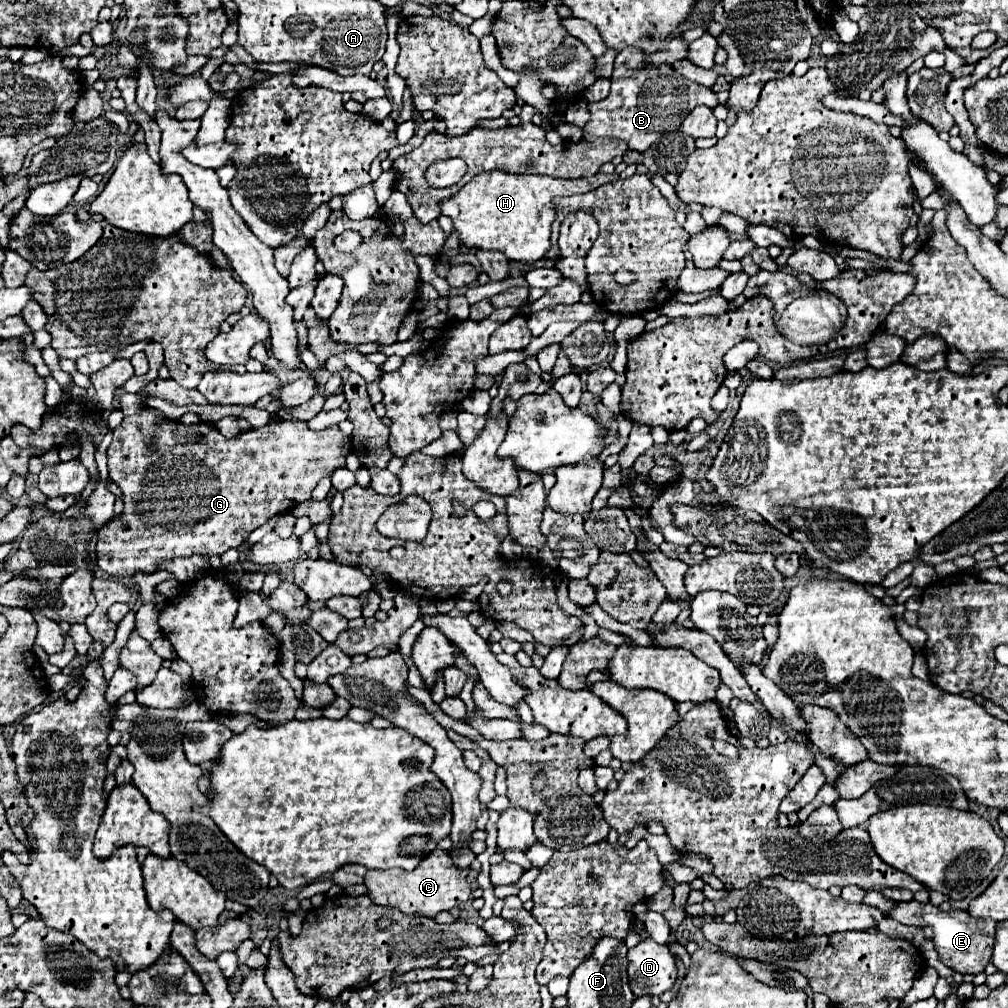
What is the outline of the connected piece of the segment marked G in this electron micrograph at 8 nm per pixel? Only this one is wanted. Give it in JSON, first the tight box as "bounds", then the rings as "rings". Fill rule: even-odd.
{"bounds":[97,409,351,577],"rings":[[[145,409],[141,415],[135,417],[125,417],[125,421],[113,431],[113,443],[107,451],[109,457],[109,479],[113,483],[117,483],[117,487],[123,491],[123,515],[119,519],[113,519],[109,523],[105,523],[98,533],[97,541],[97,565],[103,571],[107,571],[109,575],[115,577],[133,577],[135,573],[157,573],[161,567],[161,561],[171,561],[175,557],[191,557],[191,555],[223,555],[229,549],[237,549],[243,545],[243,541],[249,537],[251,531],[255,531],[257,527],[265,525],[271,517],[291,511],[295,505],[311,499],[313,489],[317,487],[317,483],[321,481],[321,477],[331,475],[335,469],[345,467],[345,457],[351,453],[351,445],[349,445],[349,437],[345,433],[339,431],[337,425],[323,429],[323,431],[311,431],[307,427],[305,421],[271,421],[261,429],[251,429],[251,431],[243,431],[233,439],[225,439],[215,425],[211,423],[195,423],[195,425],[183,425],[179,421],[169,421],[165,419],[159,411],[155,409]],[[151,437],[159,437],[157,447],[147,447],[147,443],[151,441]],[[123,523],[129,525],[129,529],[123,531]]]}

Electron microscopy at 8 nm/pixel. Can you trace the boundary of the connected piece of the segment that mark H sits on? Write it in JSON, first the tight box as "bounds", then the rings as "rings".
{"bounds":[439,171,615,263],"rings":[[[487,171],[475,175],[455,195],[443,199],[439,207],[441,215],[451,217],[453,229],[459,231],[459,241],[467,249],[493,249],[503,253],[507,259],[533,263],[535,259],[543,259],[551,247],[549,235],[551,223],[555,219],[551,203],[553,197],[587,193],[615,179],[615,173],[597,173],[585,179],[553,179],[541,175],[511,175],[505,171]]]}

